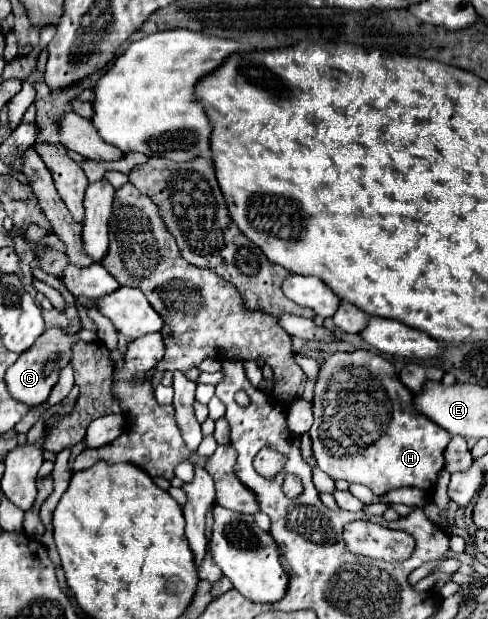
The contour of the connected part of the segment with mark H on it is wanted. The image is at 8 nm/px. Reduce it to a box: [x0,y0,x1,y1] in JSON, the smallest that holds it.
[310,350,450,496]

